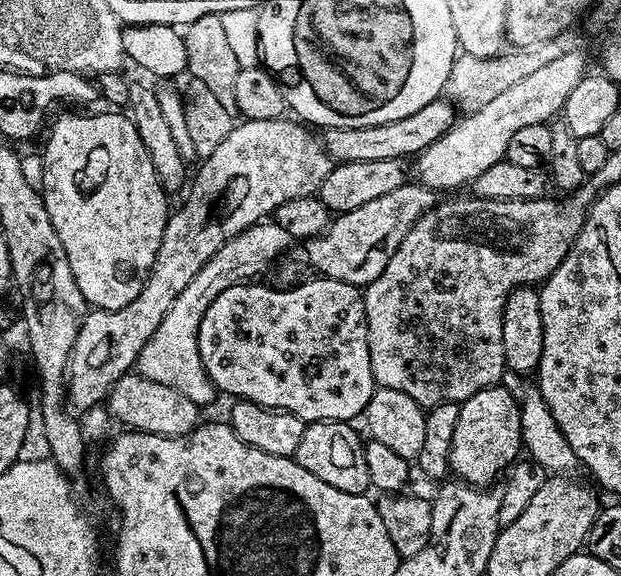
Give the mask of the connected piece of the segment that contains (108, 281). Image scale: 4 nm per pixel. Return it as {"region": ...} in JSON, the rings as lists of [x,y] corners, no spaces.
{"region":[[[78,112],[82,114],[62,114],[50,126],[50,135],[46,138],[46,150],[41,151],[42,177],[41,191],[44,204],[48,208],[48,216],[52,216],[52,228],[56,228],[56,236],[60,236],[60,244],[64,244],[64,252],[68,256],[68,265],[72,267],[72,276],[76,276],[76,285],[80,292],[84,292],[84,300],[96,310],[119,310],[124,304],[132,304],[136,296],[140,296],[140,288],[144,288],[144,280],[148,280],[152,260],[156,260],[156,252],[160,248],[160,240],[164,236],[168,209],[166,199],[168,194],[163,190],[156,171],[149,159],[149,152],[141,142],[137,130],[122,112],[110,112],[114,114],[86,114],[90,112]]]}

